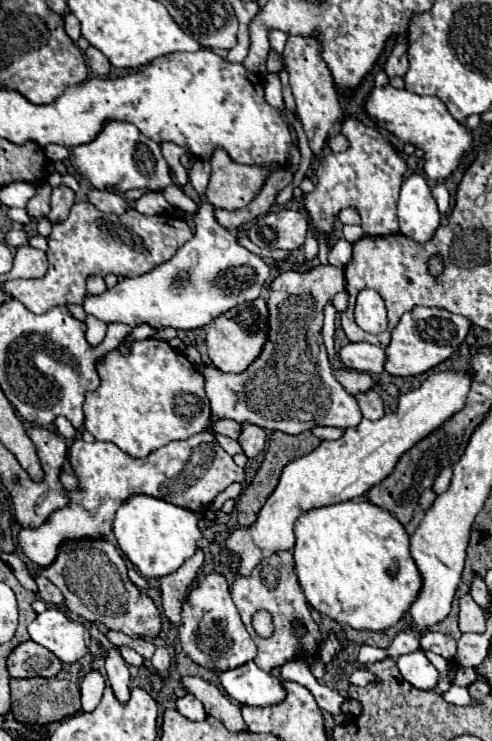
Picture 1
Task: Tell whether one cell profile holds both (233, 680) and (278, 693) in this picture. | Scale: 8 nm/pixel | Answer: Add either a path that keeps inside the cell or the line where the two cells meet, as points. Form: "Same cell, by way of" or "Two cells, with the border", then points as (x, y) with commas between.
Same cell, by way of (264, 695)

